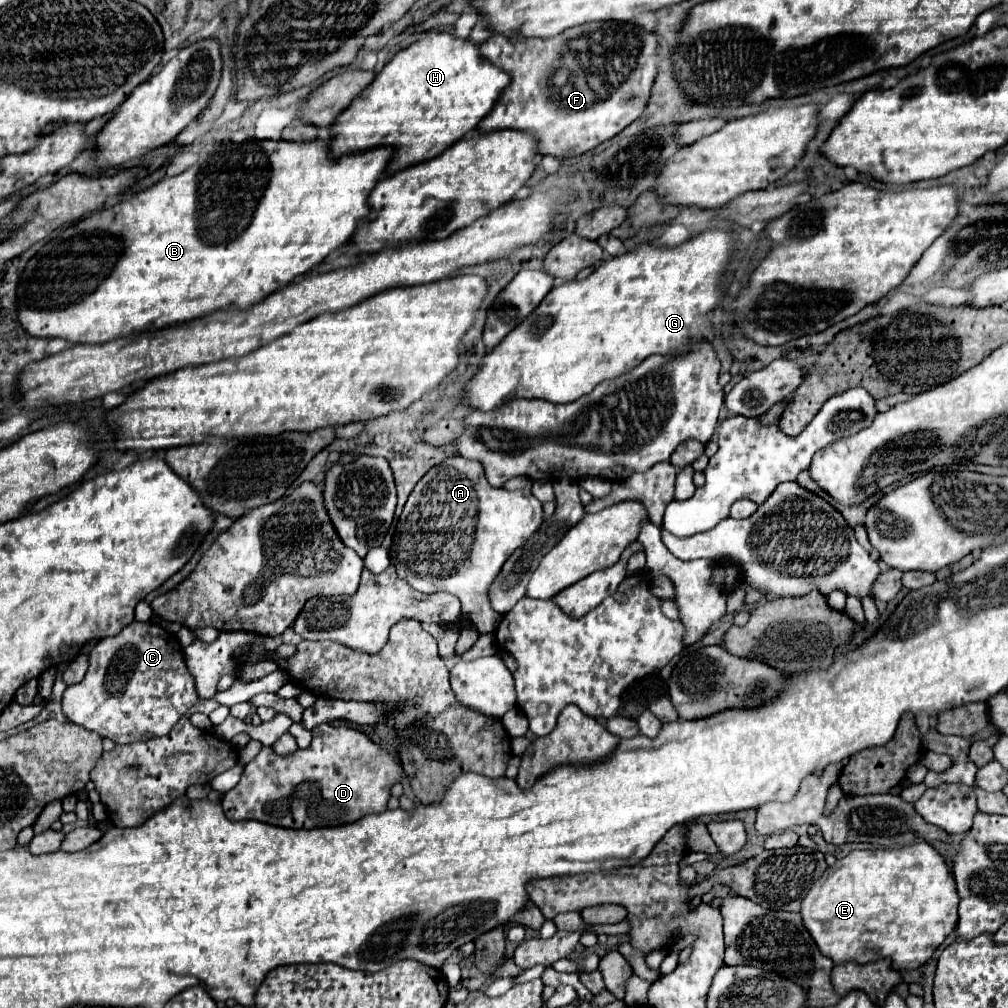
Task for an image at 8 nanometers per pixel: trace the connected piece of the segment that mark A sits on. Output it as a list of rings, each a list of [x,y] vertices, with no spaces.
[[[448,457],[446,461],[434,465],[434,469],[430,469],[410,493],[402,517],[396,525],[396,533],[390,547],[390,561],[398,569],[398,577],[408,581],[416,591],[446,591],[456,595],[462,603],[462,609],[466,609],[468,619],[476,625],[478,633],[494,633],[502,615],[496,613],[490,605],[490,585],[498,577],[506,559],[538,531],[542,521],[542,503],[532,493],[524,495],[522,489],[506,491],[490,487],[484,477],[484,469],[478,461]]]

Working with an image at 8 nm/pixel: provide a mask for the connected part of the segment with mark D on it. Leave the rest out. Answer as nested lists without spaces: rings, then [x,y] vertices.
[[[322,723],[318,727],[312,729],[312,743],[308,749],[298,749],[290,755],[276,755],[272,751],[272,747],[262,747],[262,751],[244,767],[244,773],[242,773],[242,779],[240,783],[230,789],[228,793],[222,795],[222,809],[226,813],[226,817],[230,821],[242,821],[242,819],[256,819],[256,821],[264,821],[264,823],[270,823],[270,825],[278,825],[278,827],[292,827],[292,829],[314,829],[314,827],[334,827],[334,825],[344,825],[344,823],[352,823],[364,815],[370,815],[370,813],[384,813],[386,811],[386,803],[390,799],[390,787],[394,781],[400,781],[400,775],[402,775],[402,767],[398,765],[398,761],[382,751],[376,743],[372,743],[364,733],[356,731],[356,729],[350,729],[346,725],[340,725],[340,727],[332,727],[328,723]]]

